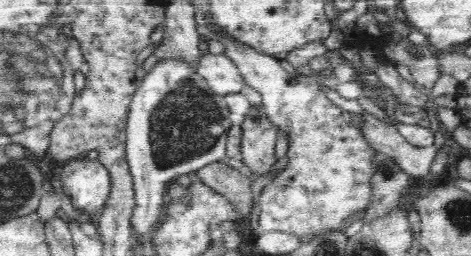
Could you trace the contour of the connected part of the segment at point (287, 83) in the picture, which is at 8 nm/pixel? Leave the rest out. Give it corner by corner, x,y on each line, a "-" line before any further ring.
214,25
215,30
220,33
211,32
210,38
225,46
225,56
235,62
247,86
261,93
262,107
270,121
288,136
287,166
263,188
259,197
259,228
262,232
281,231
295,234
299,238
317,237
322,233
329,233
329,230
344,230
348,225
345,220
351,214
366,208
373,196
371,178
375,174
375,165
371,158
375,156
376,150
367,142
361,129
351,124
351,113
341,109
327,97
319,85
319,75
289,73
275,57
243,45
241,41
229,37
220,26

